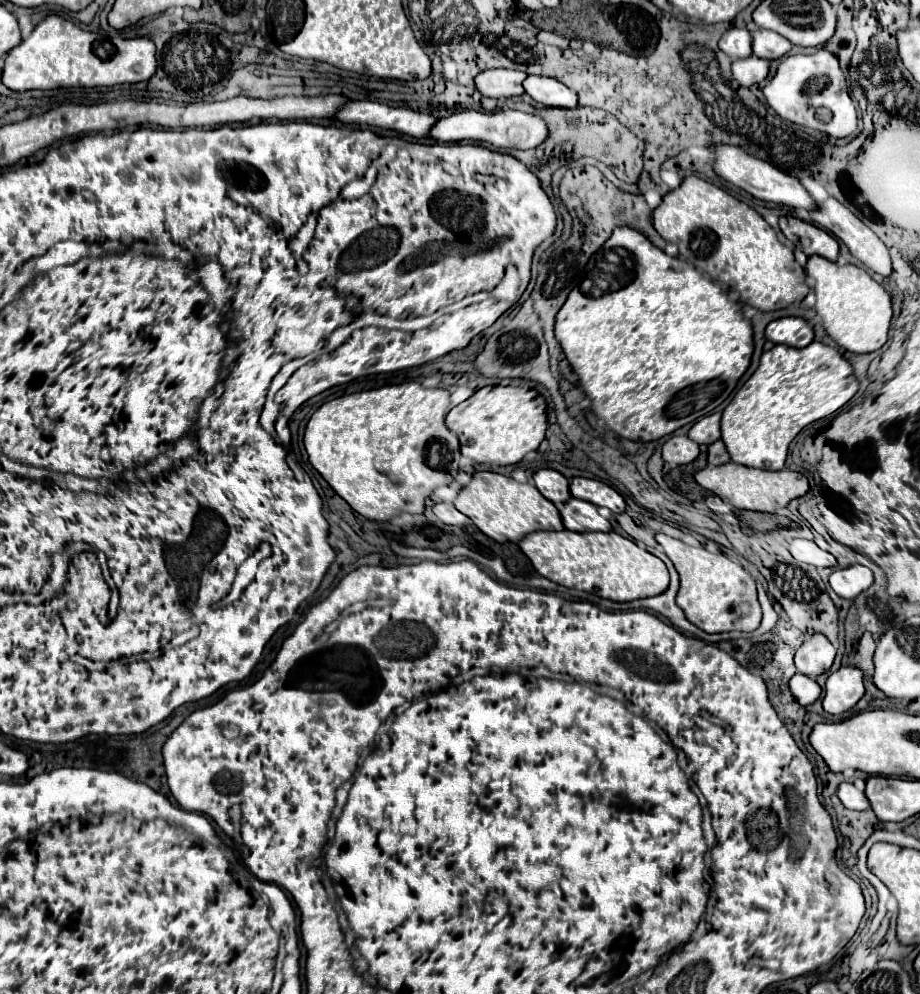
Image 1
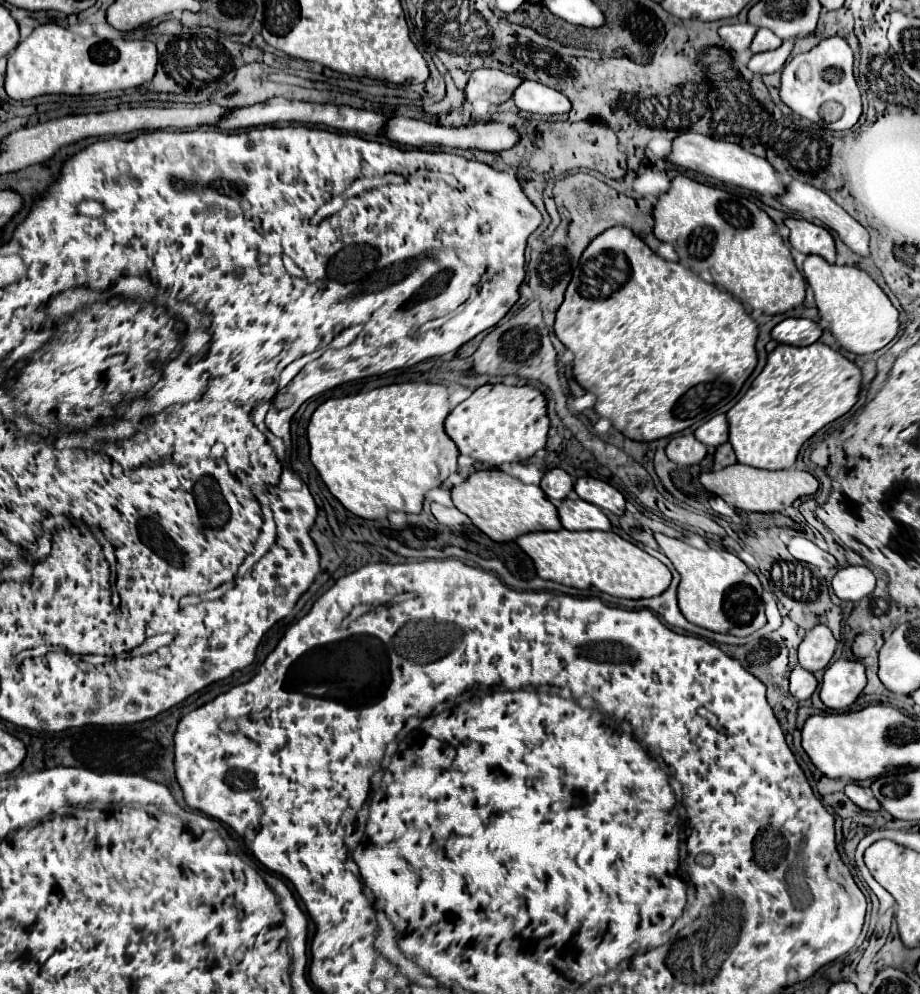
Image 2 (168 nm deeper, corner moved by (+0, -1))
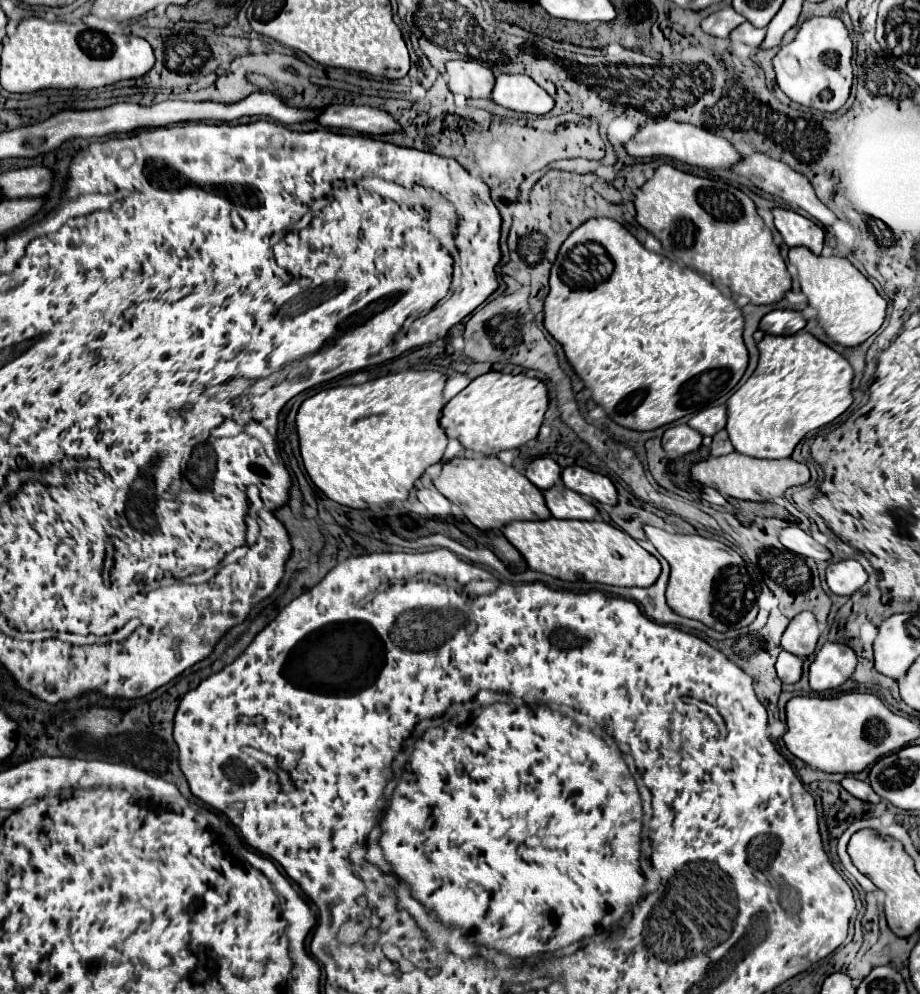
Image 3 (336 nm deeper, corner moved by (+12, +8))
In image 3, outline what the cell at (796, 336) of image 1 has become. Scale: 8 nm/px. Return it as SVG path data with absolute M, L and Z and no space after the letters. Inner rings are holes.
M772 310L760 322L760 330L766 334L796 334L806 326L806 320L796 310Z

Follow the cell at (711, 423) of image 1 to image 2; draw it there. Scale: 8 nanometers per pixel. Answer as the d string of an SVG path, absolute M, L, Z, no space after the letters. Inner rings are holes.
M714 415L712 419L704 421L696 431L694 437L708 445L708 447L718 447L724 441L728 441L728 421L724 415Z

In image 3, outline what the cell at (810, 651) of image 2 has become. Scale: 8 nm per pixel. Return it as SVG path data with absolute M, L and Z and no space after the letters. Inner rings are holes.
M812 612L796 614L782 634L782 648L800 658L810 656L816 650L820 628Z

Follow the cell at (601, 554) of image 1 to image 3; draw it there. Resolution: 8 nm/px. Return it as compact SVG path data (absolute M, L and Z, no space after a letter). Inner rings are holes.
M534 520L504 526L508 542L524 556L526 564L542 574L566 582L600 582L612 586L650 586L660 576L660 562L632 536L604 520Z

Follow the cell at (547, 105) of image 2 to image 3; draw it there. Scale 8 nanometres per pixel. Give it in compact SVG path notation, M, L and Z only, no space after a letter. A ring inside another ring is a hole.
M498 74L490 100L520 114L542 116L554 108L552 96L524 74Z

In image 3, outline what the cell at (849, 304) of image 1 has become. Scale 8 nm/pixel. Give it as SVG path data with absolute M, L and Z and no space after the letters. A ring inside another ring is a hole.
M790 248L788 262L796 266L798 280L808 304L818 312L818 320L828 336L842 346L866 342L886 318L886 300L876 292L872 282L862 276L846 258L816 256L808 248Z

